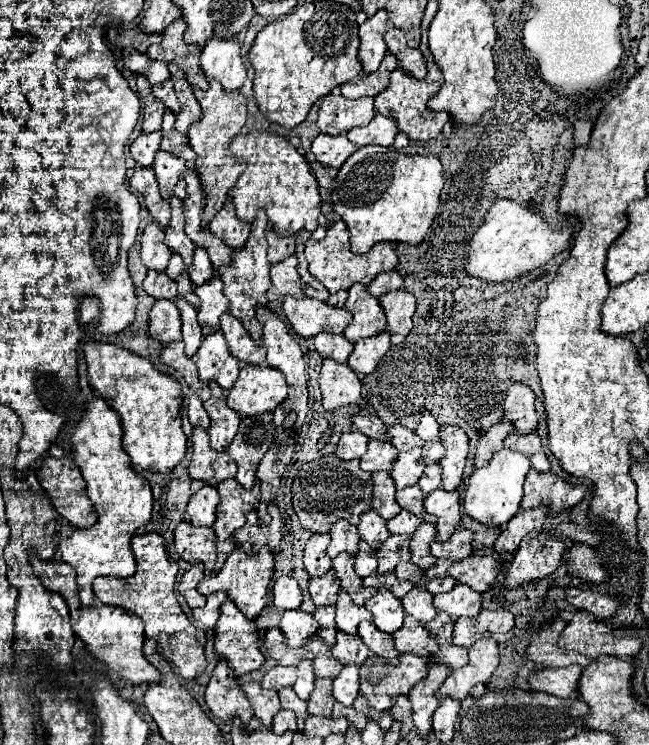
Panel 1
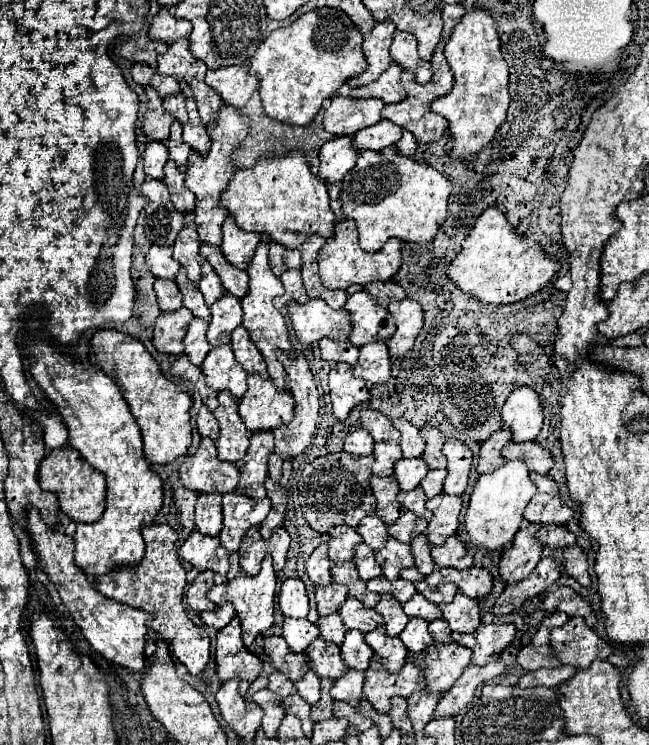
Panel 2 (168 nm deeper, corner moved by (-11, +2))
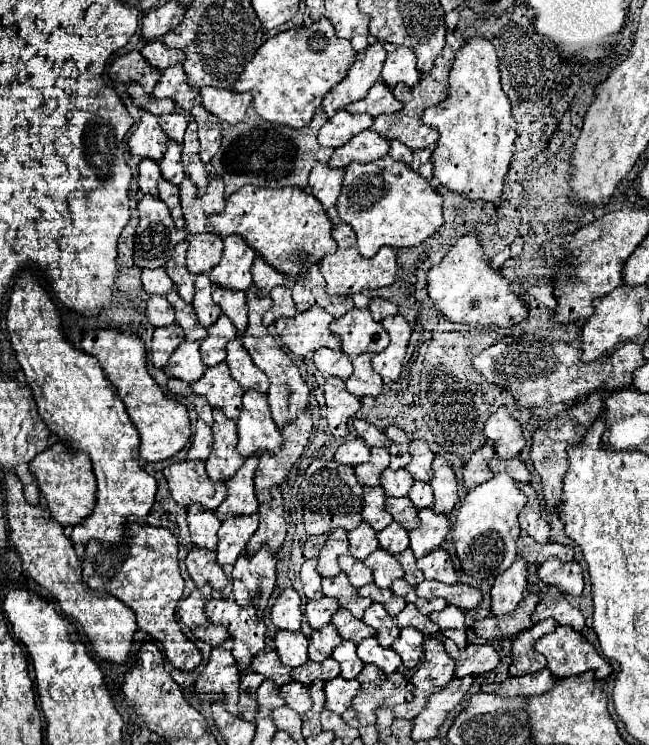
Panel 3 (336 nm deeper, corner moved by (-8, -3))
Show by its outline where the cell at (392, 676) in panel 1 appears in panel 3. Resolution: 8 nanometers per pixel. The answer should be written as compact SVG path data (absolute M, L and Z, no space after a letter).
M365 665L357 675L357 681L361 683L361 689L351 707L355 709L361 725L373 725L373 713L377 707L395 707L413 697L411 681L407 681L401 673L385 675L381 669L377 671L375 665Z

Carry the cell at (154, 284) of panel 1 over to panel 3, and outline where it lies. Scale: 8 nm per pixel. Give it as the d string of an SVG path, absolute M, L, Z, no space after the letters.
M151 295L151 297L147 299L145 315L147 315L147 319L149 319L149 323L151 323L153 327L167 327L167 325L175 323L173 309L169 309L169 301L167 301L165 297Z

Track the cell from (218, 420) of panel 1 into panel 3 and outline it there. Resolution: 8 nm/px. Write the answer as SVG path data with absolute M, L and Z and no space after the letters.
M219 409L213 411L213 451L205 461L205 469L211 481L227 481L243 465L243 457L237 453L237 427L233 419L227 419Z

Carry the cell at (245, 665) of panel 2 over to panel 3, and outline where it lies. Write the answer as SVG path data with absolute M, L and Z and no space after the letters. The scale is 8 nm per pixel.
M227 639L223 645L211 651L209 663L195 681L197 693L223 693L223 701L231 715L237 715L239 699L239 671L231 655L233 639Z

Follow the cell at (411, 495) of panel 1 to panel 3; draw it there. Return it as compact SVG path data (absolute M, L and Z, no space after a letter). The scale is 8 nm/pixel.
M389 497L385 501L385 511L391 513L393 521L397 521L401 527L409 531L417 527L417 509L413 509L413 503L409 501L409 497L401 497L401 499Z

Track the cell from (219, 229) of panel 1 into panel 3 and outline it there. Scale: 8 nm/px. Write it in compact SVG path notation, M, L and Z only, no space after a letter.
M233 235L223 239L225 241L225 251L221 263L209 273L211 283L231 289L231 291L247 291L253 283L251 277L251 265L255 259L255 253L241 241L241 237Z

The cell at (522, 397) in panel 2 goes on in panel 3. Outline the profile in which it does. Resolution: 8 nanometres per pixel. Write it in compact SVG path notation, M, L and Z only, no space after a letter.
M499 407L485 423L483 435L487 443L495 447L495 455L499 459L511 459L519 455L525 445L519 421L507 411L507 407Z

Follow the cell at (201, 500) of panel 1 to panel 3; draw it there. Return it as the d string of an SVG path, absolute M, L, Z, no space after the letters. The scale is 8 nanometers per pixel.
M191 505L187 509L187 525L197 547L217 549L217 529L221 527L221 521L213 511L201 509L201 505Z

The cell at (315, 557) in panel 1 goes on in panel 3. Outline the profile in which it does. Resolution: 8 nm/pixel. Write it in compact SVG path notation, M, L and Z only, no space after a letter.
M309 559L301 565L301 583L303 583L303 593L307 599L321 599L323 591L321 591L321 575L315 571L317 567L317 559Z

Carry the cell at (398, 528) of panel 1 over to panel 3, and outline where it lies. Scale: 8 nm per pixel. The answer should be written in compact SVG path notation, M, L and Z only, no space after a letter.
M395 521L391 525L387 525L383 531L377 533L379 539L379 547L385 549L391 555L399 555L401 551L405 551L409 547L409 531L401 529Z

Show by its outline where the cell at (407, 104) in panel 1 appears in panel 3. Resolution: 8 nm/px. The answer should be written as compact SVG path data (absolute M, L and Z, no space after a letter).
M447 31L447 43L443 47L443 53L435 59L435 67L429 71L429 73L421 73L421 79L415 87L407 87L407 85L397 85L393 89L393 95L395 99L399 99L403 103L403 109L399 113L393 113L393 115L379 115L375 117L371 129L375 133L379 133L381 137L385 139L397 139L401 141L403 145L407 145L411 151L417 151L417 149L427 149L431 145L437 143L437 131L429 125L423 123L423 111L431 105L437 105L441 101L447 99L449 95L449 71L451 71L451 65L455 61L455 53L457 49L463 47L463 37L455 31Z

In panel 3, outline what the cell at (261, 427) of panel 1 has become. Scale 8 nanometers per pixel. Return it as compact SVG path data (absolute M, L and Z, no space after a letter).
M247 457L245 463L241 465L239 473L235 473L235 477L231 477L231 481L225 481L227 497L225 497L223 505L215 509L215 513L221 521L235 517L235 515L257 513L259 503L257 503L255 489L253 489L253 475L255 475L257 463L259 463L259 457L251 457L251 459Z

